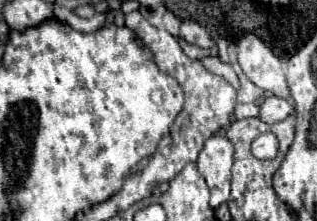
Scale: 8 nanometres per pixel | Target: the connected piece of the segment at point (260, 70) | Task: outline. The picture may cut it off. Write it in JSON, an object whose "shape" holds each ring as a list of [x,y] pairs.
{"shape":[[[253,33],[245,35],[237,43],[237,61],[243,69],[243,73],[263,91],[289,99],[289,87],[285,81],[285,71],[281,59],[273,55],[273,51]]]}

